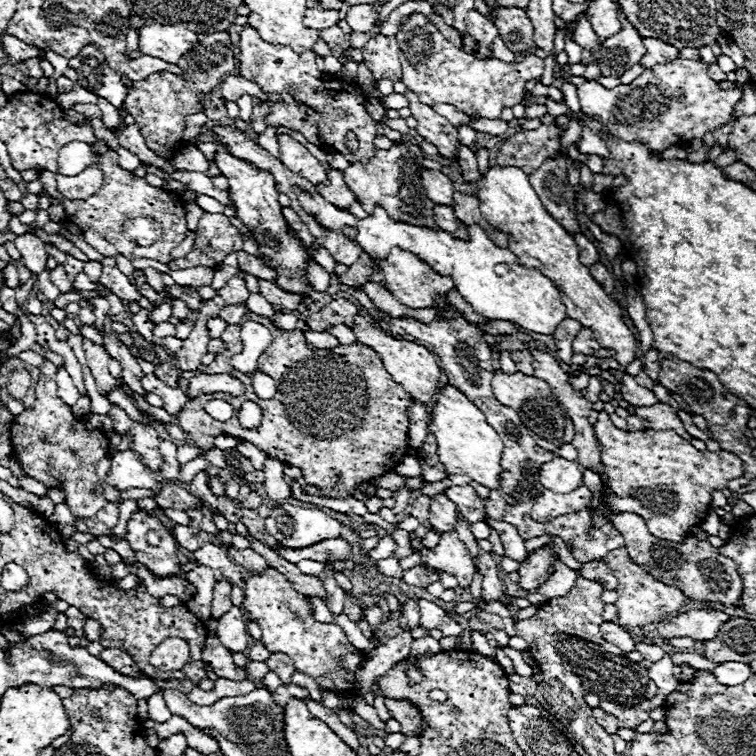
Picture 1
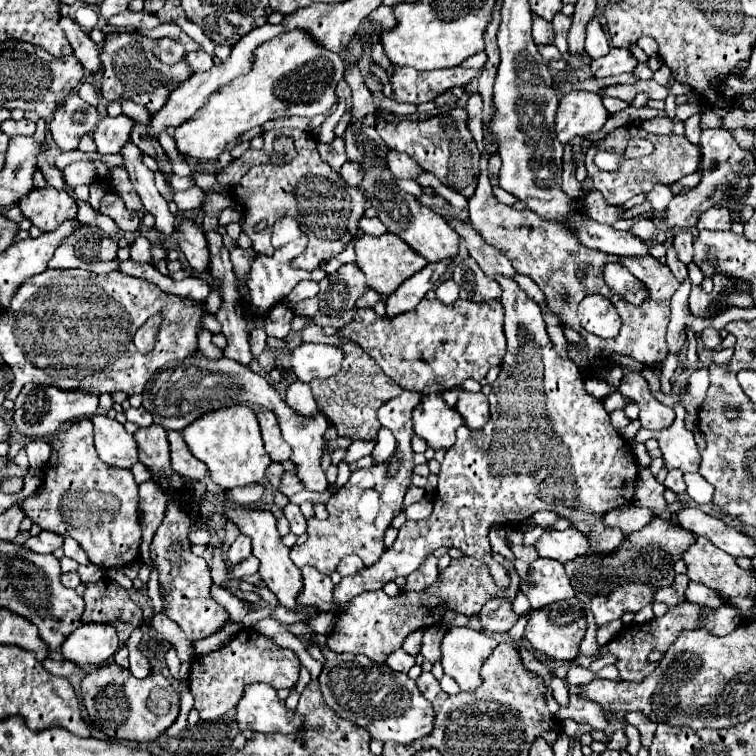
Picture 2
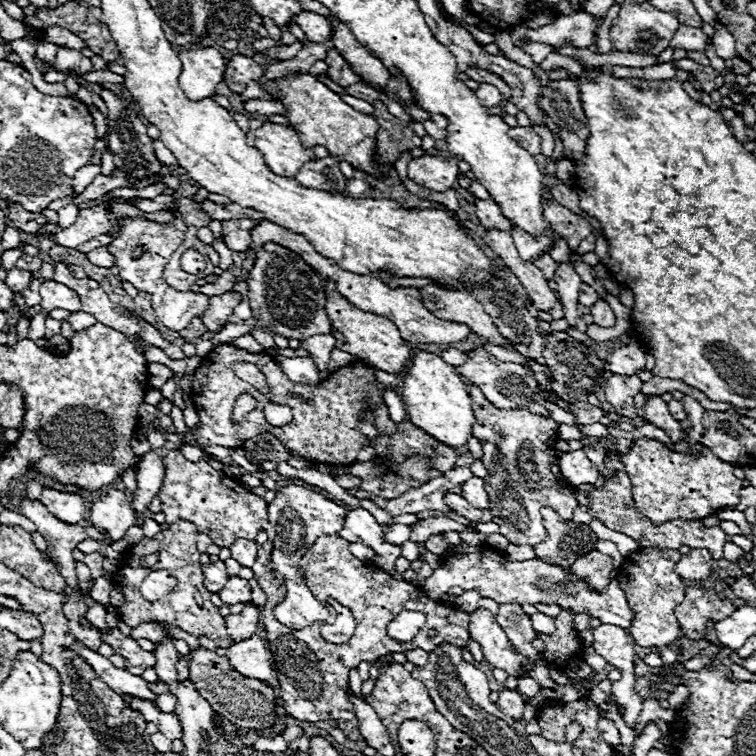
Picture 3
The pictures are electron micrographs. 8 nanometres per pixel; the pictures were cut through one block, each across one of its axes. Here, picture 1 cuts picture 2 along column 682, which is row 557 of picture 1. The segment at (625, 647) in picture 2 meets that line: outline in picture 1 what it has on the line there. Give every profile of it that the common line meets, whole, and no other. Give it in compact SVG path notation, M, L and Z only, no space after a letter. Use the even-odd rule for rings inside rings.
M626 548L612 550L602 560L610 568L610 572L618 578L618 600L614 602L614 606L618 608L618 618L622 626L646 626L652 622L660 622L668 614L676 614L682 608L686 596L676 586L666 586L654 580L640 566L636 566L628 556Z

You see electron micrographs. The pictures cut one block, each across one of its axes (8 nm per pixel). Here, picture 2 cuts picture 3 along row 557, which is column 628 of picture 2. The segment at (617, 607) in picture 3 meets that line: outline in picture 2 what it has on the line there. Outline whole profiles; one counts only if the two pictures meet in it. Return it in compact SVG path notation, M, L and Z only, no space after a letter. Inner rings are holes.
M498 276L496 282L504 288L502 306L508 352L504 356L500 376L492 384L492 392L488 396L492 416L482 430L470 430L464 424L457 429L456 444L452 446L452 450L446 452L438 474L440 482L434 494L432 514L426 520L406 522L398 530L398 538L394 540L394 544L384 550L382 558L374 566L368 566L352 576L344 576L342 582L334 588L336 604L344 604L362 592L378 590L398 576L408 576L440 546L458 548L466 556L478 558L480 562L488 564L496 582L500 586L506 586L508 574L492 558L488 540L490 528L498 524L508 524L510 520L526 520L538 510L552 510L558 512L562 518L572 520L578 530L594 538L592 552L598 554L612 552L626 538L626 534L618 528L604 528L602 514L614 508L628 506L634 496L634 478L638 466L630 444L612 428L602 400L594 398L584 390L584 378L580 370L572 362L562 360L554 350L538 304L534 300L528 300L526 292L520 290L520 286L512 278Z

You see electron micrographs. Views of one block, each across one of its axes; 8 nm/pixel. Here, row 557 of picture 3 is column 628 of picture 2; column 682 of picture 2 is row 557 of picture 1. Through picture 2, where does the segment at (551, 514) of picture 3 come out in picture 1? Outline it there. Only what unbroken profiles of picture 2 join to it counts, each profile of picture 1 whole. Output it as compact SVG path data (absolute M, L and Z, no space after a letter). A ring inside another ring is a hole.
M554 546L530 552L528 560L518 568L520 588L524 590L540 588L540 584L546 582L548 576L552 574L552 564L554 564Z

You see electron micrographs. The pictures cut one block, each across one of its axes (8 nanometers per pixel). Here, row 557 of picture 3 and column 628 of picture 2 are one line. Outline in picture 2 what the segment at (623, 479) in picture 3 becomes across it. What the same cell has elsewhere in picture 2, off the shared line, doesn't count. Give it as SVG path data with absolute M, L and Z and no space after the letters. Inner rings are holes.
M628 712L628 714L624 716L624 720L626 720L628 724L634 724L634 726L640 730L640 734L642 734L642 738L644 738L644 746L648 748L650 742L652 742L652 734L654 734L654 730L656 730L656 724L654 724L650 718L644 718L644 714L640 714L640 712Z

